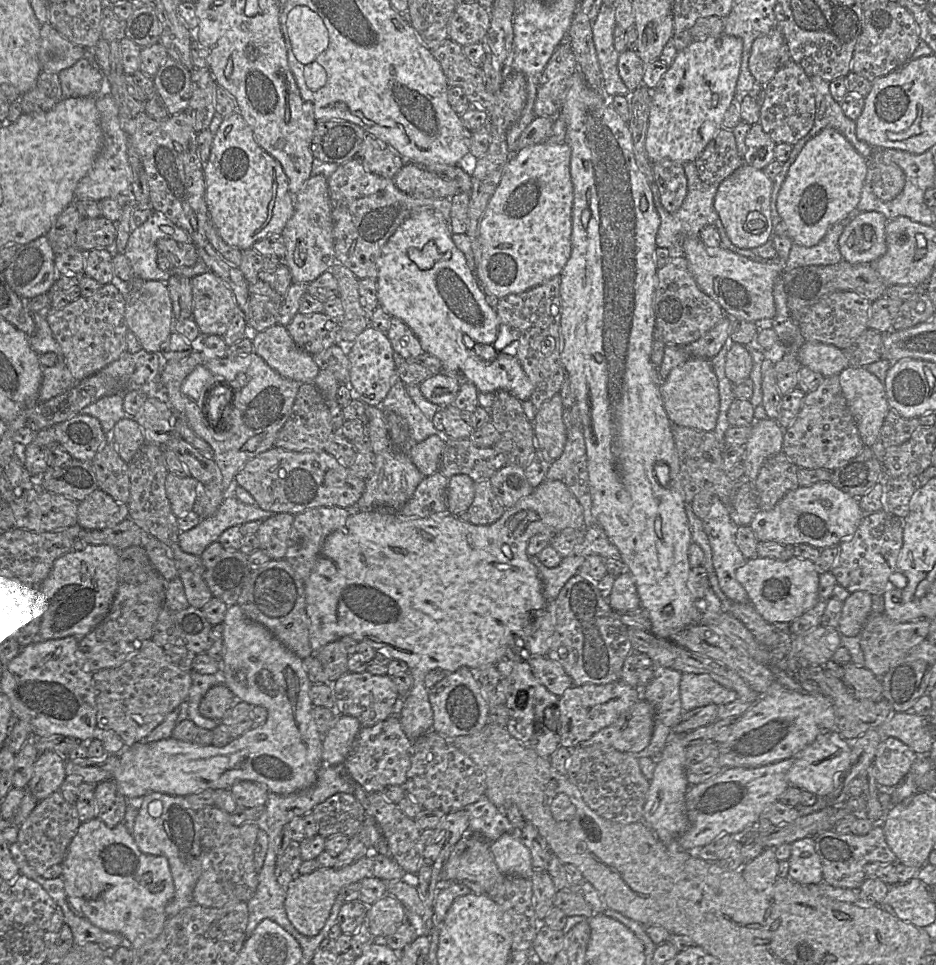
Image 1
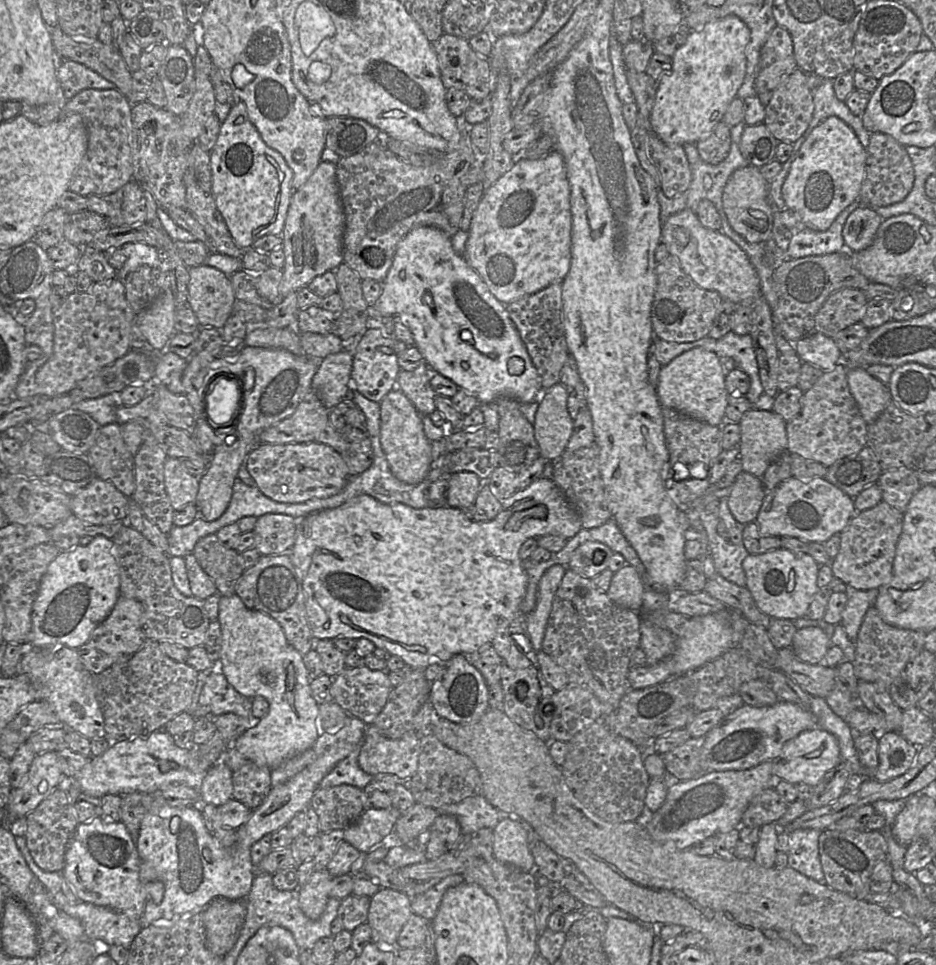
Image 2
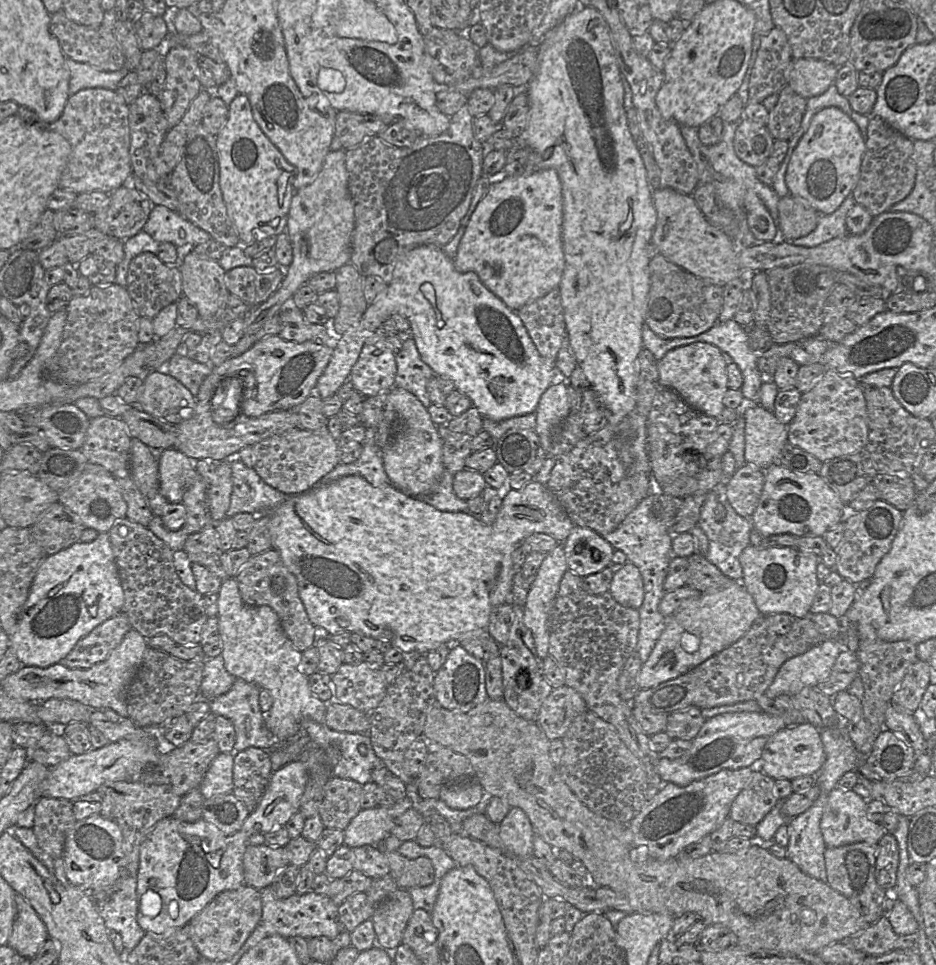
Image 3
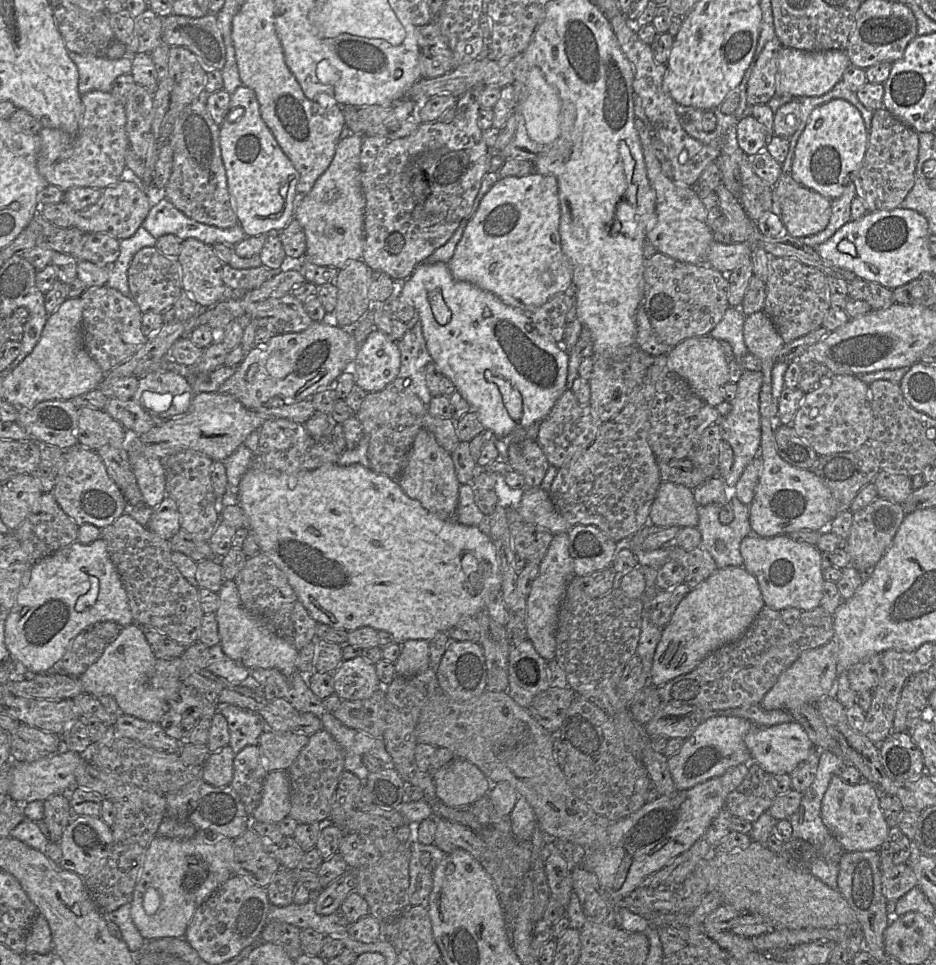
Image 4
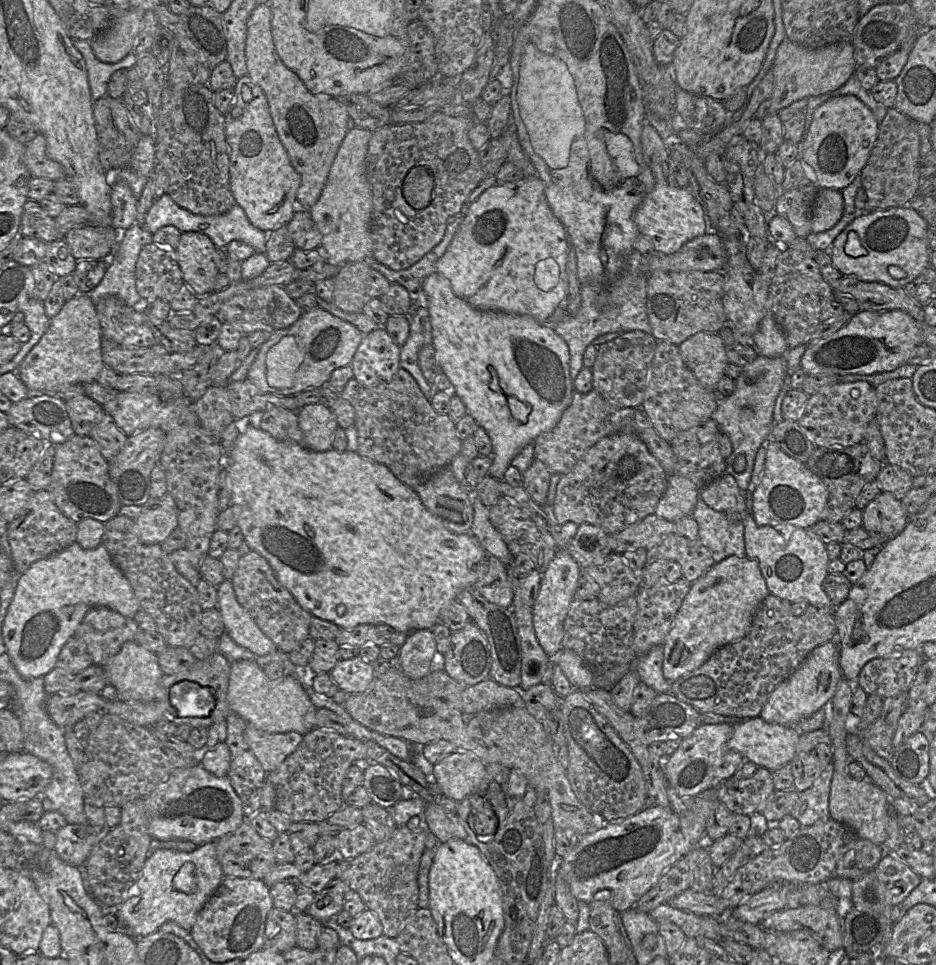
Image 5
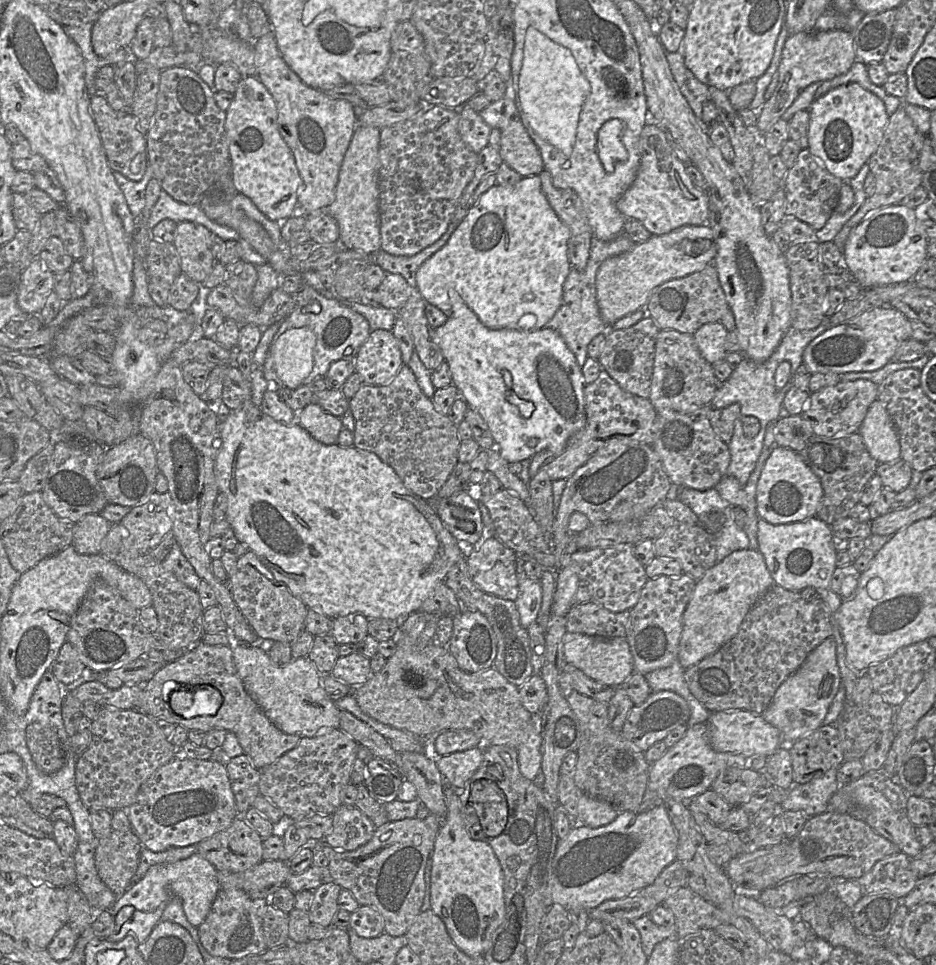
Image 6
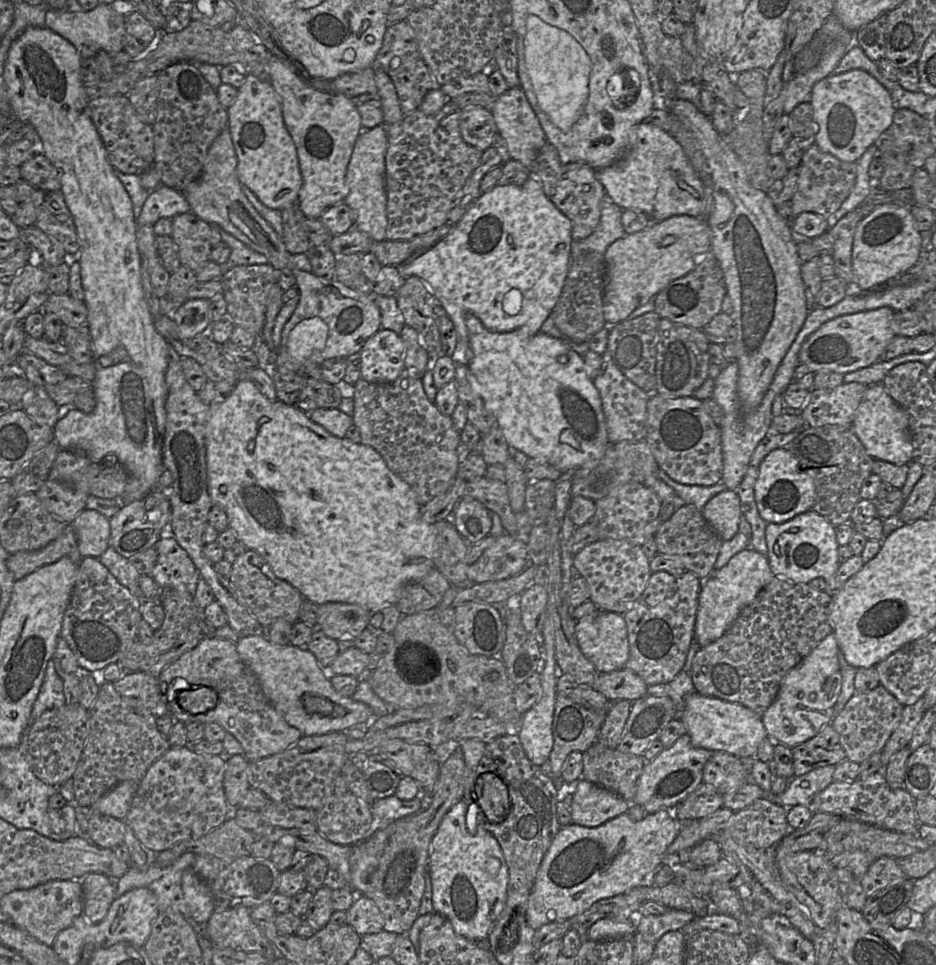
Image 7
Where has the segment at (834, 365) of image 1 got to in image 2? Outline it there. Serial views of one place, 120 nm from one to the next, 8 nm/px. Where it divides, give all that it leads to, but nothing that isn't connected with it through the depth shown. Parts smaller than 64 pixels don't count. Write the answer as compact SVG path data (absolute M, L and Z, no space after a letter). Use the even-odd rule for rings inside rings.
M814 332L794 344L803 362L818 366L824 372L832 371L839 363L844 363L836 343L824 334Z

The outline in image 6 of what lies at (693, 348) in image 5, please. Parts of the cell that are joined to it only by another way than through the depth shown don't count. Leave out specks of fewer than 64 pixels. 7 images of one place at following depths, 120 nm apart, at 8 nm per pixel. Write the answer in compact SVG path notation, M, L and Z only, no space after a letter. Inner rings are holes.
M719 322L707 323L694 334L694 340L701 355L711 364L724 360L727 329Z

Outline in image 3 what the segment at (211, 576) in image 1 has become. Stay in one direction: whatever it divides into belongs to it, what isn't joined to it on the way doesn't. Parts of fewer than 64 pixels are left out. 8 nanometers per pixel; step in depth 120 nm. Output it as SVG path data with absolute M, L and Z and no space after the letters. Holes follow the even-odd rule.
M214 524L189 535L183 550L192 563L206 567L222 581L231 578L230 557L228 552L220 548L219 536Z

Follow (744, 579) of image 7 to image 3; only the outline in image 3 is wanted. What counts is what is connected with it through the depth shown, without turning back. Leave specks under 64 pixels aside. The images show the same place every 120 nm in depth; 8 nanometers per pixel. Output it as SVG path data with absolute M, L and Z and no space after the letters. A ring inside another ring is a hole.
M735 581L730 586L715 593L702 593L697 598L690 598L667 618L667 625L658 639L648 660L643 663L638 674L640 689L648 689L668 680L672 680L697 667L710 657L729 647L751 628L754 621L761 615L753 597L749 594L742 581Z

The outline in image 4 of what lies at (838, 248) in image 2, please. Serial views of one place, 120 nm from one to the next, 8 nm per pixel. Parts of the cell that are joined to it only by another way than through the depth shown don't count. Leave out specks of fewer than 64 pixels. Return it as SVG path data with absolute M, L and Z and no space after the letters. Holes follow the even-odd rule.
M852 181L845 187L841 196L832 200L831 217L826 228L815 235L799 239L813 248L828 240L838 229L851 220L851 203L855 196L856 190Z

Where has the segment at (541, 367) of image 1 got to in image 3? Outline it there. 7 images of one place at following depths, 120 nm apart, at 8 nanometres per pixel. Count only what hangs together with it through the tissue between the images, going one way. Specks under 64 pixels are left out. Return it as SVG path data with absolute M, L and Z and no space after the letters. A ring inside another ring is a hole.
M559 287L516 311L540 355L556 362L566 334Z

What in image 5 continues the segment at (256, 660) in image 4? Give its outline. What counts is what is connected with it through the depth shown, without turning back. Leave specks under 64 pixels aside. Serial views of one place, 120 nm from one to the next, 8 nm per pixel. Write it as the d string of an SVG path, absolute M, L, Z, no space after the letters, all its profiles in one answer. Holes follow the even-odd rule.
M224 579L217 586L218 604L226 633L240 646L258 656L278 650L237 600L232 581Z

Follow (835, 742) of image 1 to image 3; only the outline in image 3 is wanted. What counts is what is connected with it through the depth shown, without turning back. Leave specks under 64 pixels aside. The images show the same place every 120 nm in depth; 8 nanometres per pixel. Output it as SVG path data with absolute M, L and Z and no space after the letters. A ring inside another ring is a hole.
M810 723L787 726L773 734L762 751L758 767L768 776L776 779L788 779L815 775L825 761L825 752L820 729Z

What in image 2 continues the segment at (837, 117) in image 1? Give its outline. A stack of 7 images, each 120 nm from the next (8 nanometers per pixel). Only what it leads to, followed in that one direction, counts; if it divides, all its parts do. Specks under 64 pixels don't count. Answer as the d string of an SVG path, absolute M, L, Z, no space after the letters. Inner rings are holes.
M822 79L811 91L814 111L811 122L804 134L792 143L792 157L790 161L794 161L796 155L807 139L812 130L823 120L830 116L837 116L848 124L859 138L861 144L867 148L870 142L870 132L863 125L861 116L854 115L844 101L839 100L833 89L833 79Z

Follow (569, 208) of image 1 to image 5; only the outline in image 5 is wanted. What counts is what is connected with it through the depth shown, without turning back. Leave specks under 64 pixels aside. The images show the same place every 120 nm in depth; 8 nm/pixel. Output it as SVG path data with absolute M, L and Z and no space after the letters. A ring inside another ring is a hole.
M539 177L523 178L517 182L497 183L487 189L470 207L468 215L456 231L450 245L436 264L436 273L448 279L455 295L470 307L487 313L518 314L529 316L542 324L548 324L555 311L562 307L568 296L567 262L571 246L565 227L553 213L546 194L545 183Z

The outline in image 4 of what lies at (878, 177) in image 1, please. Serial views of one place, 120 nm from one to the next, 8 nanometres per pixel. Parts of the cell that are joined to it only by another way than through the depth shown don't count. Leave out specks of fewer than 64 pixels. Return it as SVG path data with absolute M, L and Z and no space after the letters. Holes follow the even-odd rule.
M887 109L874 111L872 127L868 136L868 146L863 162L856 173L853 182L856 196L866 205L869 212L892 210L898 208L914 185L914 171L919 152L918 132L892 115Z

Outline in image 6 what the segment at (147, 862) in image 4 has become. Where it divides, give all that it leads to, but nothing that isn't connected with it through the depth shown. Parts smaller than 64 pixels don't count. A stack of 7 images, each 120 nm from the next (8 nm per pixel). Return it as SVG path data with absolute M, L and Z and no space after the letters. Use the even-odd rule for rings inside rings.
M198 853L177 862L154 865L148 869L142 879L132 883L118 896L108 910L113 921L111 934L107 940L118 942L125 936L132 935L138 943L144 942L161 920L165 907L174 896L181 899L188 921L194 927L198 927L206 919L219 890L218 871Z

